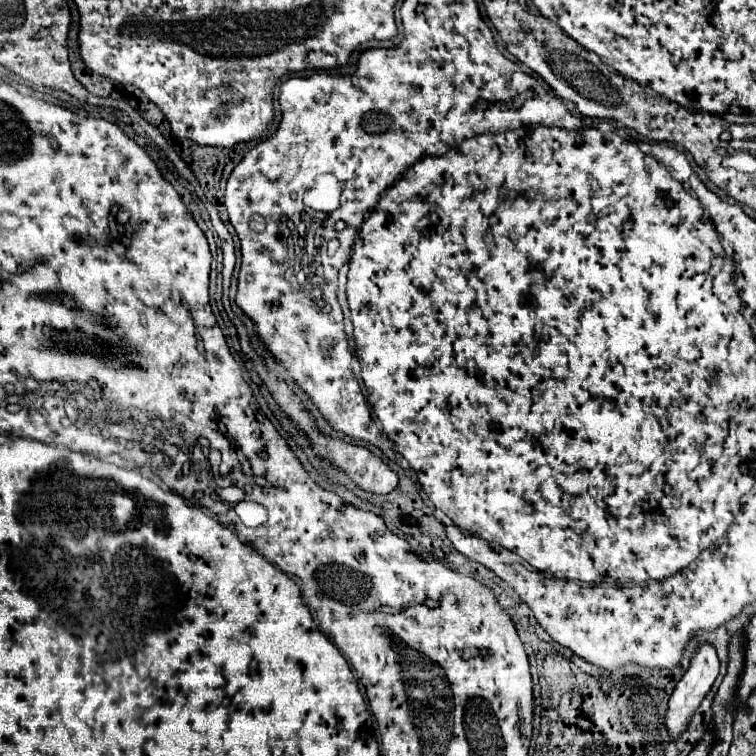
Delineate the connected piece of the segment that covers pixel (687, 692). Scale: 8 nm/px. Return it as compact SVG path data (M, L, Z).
M709 642L699 644L699 648L693 654L689 670L677 682L669 698L665 726L671 738L677 738L687 728L693 712L701 704L703 696L709 692L717 674L719 674L719 658L715 648Z

